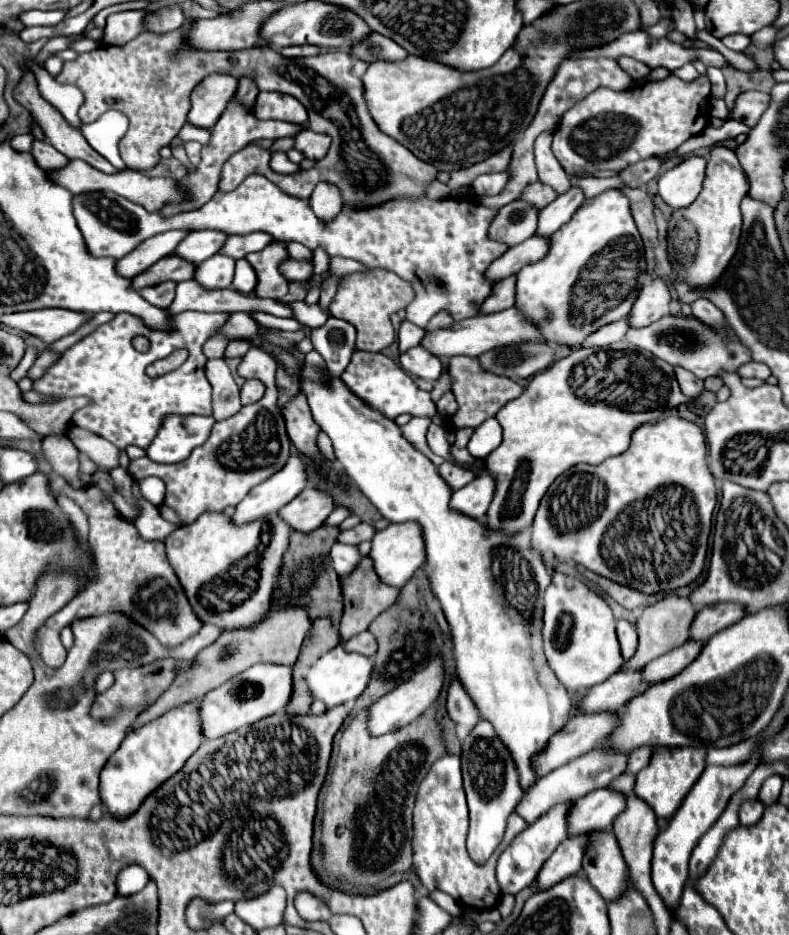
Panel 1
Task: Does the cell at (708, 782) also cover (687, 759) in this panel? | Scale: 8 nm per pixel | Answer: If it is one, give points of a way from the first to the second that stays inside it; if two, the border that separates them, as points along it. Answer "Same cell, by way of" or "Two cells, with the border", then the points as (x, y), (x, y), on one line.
Two cells, with the border (669, 819), (677, 812), (683, 799), (689, 794), (701, 773), (704, 773), (706, 764)

